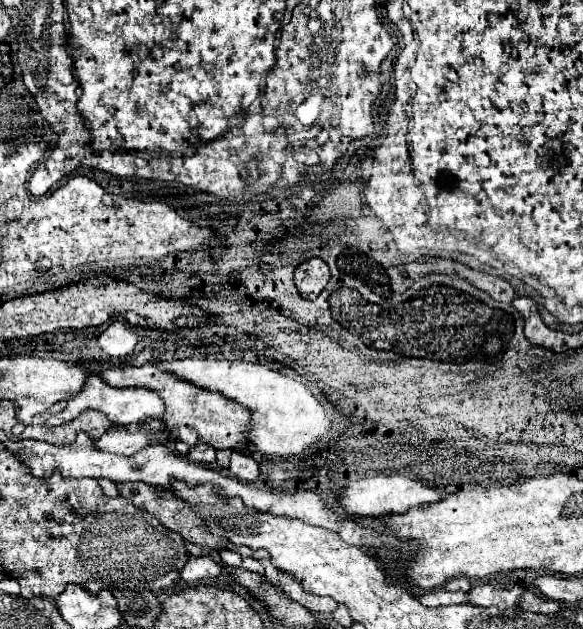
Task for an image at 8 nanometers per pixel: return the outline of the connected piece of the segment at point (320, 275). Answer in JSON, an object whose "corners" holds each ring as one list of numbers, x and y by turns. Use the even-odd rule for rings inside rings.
{"corners":[[322,259,304,261,294,271,294,283,302,299,316,299,328,281,330,281,330,271]]}

